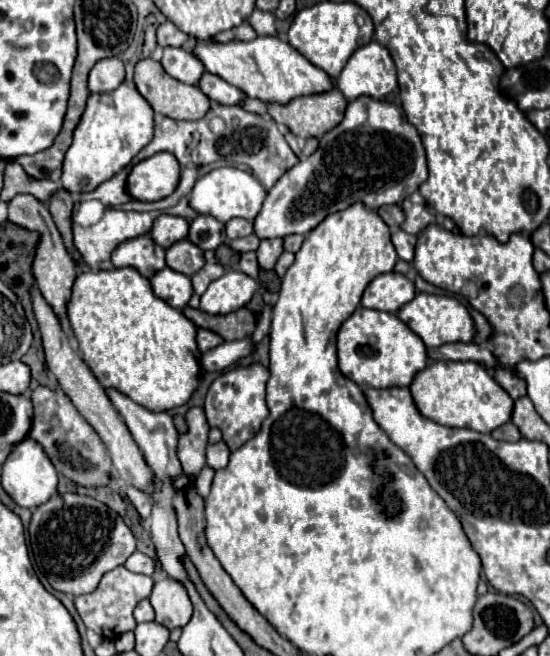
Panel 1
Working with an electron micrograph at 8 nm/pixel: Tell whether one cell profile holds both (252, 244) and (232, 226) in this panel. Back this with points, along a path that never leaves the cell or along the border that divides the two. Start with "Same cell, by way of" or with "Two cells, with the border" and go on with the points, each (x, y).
Two cells, with the border (227, 240), (239, 240), (239, 238), (247, 237), (248, 235), (252, 235), (252, 233), (254, 233)

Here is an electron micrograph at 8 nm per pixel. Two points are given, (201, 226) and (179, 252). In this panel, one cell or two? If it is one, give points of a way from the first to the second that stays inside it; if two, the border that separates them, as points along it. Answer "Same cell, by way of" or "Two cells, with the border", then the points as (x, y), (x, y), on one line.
Two cells, with the border (187, 239), (188, 241), (192, 241), (194, 245), (198, 245), (198, 247), (200, 247), (200, 249), (203, 249), (205, 252)

